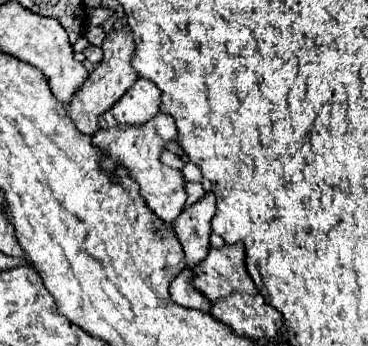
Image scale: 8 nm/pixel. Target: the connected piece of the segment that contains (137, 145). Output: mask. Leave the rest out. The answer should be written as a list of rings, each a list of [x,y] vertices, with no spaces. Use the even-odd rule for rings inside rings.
[[[156,113],[156,117],[144,123],[144,127],[108,127],[98,131],[92,137],[92,143],[110,155],[110,159],[104,161],[104,167],[112,169],[116,167],[116,163],[122,163],[124,167],[128,167],[130,175],[138,181],[140,193],[146,199],[148,207],[166,223],[174,221],[182,213],[184,201],[188,197],[184,189],[186,179],[182,171],[172,169],[160,161],[160,155],[166,151],[166,143],[170,141],[178,141],[176,123],[172,115],[164,115],[164,113]]]

